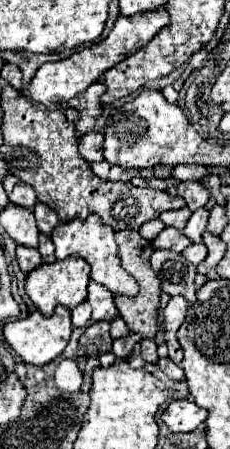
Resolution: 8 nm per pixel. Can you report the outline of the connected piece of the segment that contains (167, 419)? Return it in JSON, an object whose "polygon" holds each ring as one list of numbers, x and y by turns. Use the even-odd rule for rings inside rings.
{"polygon":[[191,399,171,401,167,409,161,413,161,421,173,433,189,433,195,431,207,419,207,411,197,407]]}

